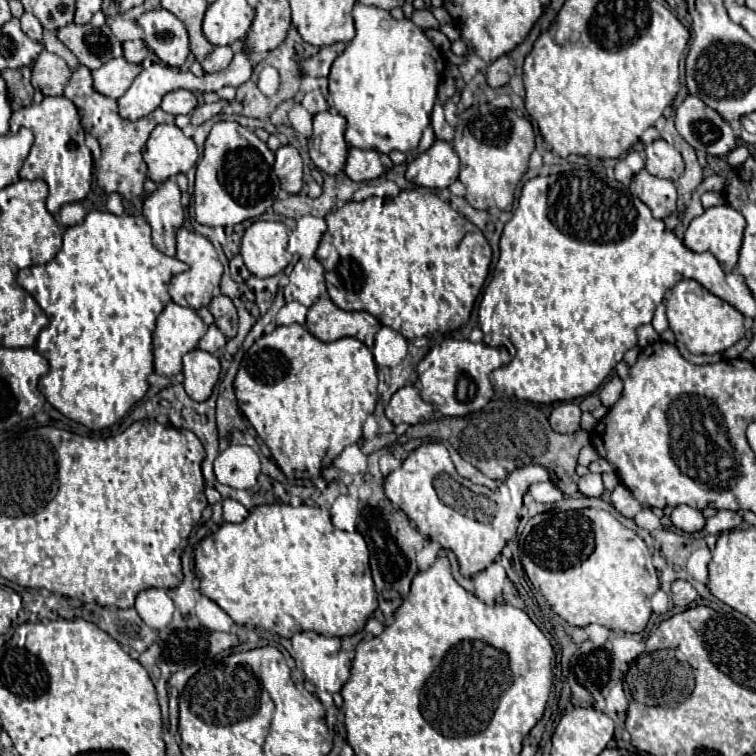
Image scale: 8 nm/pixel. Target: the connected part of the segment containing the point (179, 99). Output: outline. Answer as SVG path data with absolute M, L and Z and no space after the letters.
M179 89L179 91L171 91L163 97L161 109L171 115L189 115L195 109L195 105L197 105L195 93L187 91L187 89Z

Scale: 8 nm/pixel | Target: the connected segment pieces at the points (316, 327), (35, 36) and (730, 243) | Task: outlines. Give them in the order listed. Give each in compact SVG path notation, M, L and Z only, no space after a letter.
M317 299L307 313L307 329L319 341L337 341L343 337L353 337L373 345L375 333L381 323L367 311L343 311L331 299Z
M25 13L21 17L21 29L25 31L25 35L29 35L29 39L33 39L37 43L43 43L43 27L33 13Z
M729 205L711 207L711 209L705 209L703 215L695 217L689 223L689 227L685 231L685 237L683 237L683 243L691 251L697 251L697 253L703 253L703 251L713 253L717 257L721 269L725 273L729 273L737 265L737 257L739 257L739 249L741 249L741 241L743 241L743 229L745 229L745 217L739 211L735 211Z

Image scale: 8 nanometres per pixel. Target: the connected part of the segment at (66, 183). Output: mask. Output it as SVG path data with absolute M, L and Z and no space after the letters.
M45 97L39 105L29 105L11 115L11 131L27 127L35 135L33 149L25 159L19 175L21 179L43 179L49 185L47 209L57 213L63 205L81 201L93 181L93 159L85 145L85 131L79 131L77 107L65 97Z

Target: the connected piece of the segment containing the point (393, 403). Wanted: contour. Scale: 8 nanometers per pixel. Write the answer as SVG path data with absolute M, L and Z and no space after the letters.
M409 385L409 387L401 387L391 397L385 413L387 413L387 419L395 425L401 425L401 423L417 425L417 423L425 423L431 419L433 405L421 399L417 387Z

